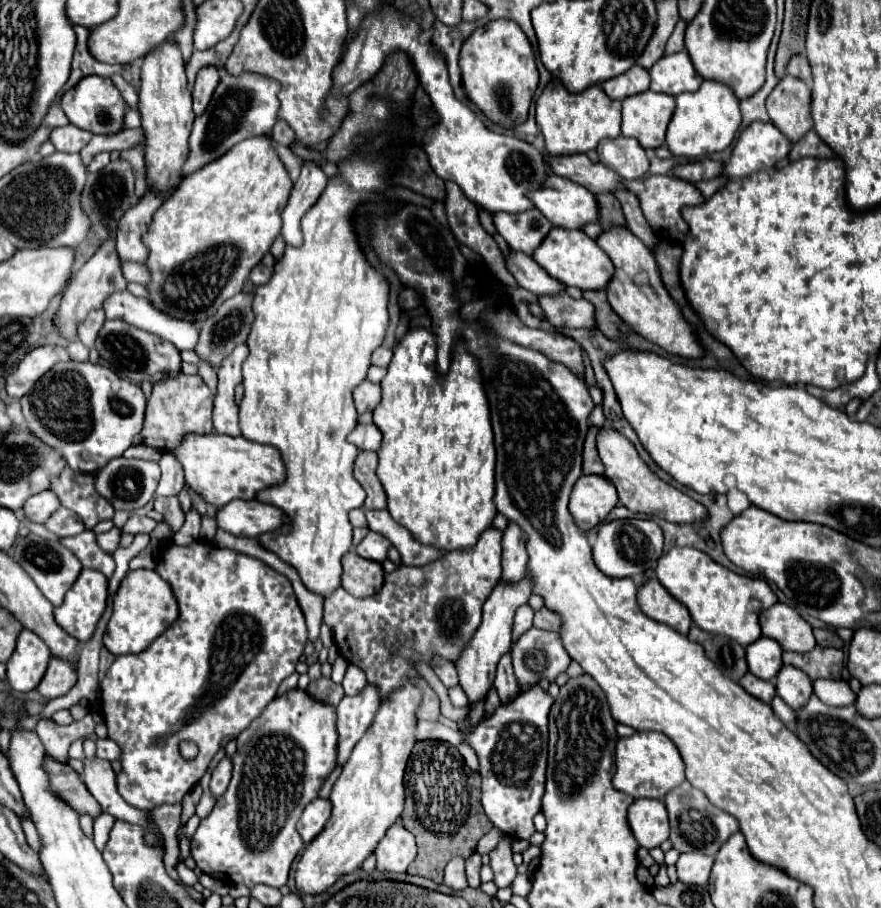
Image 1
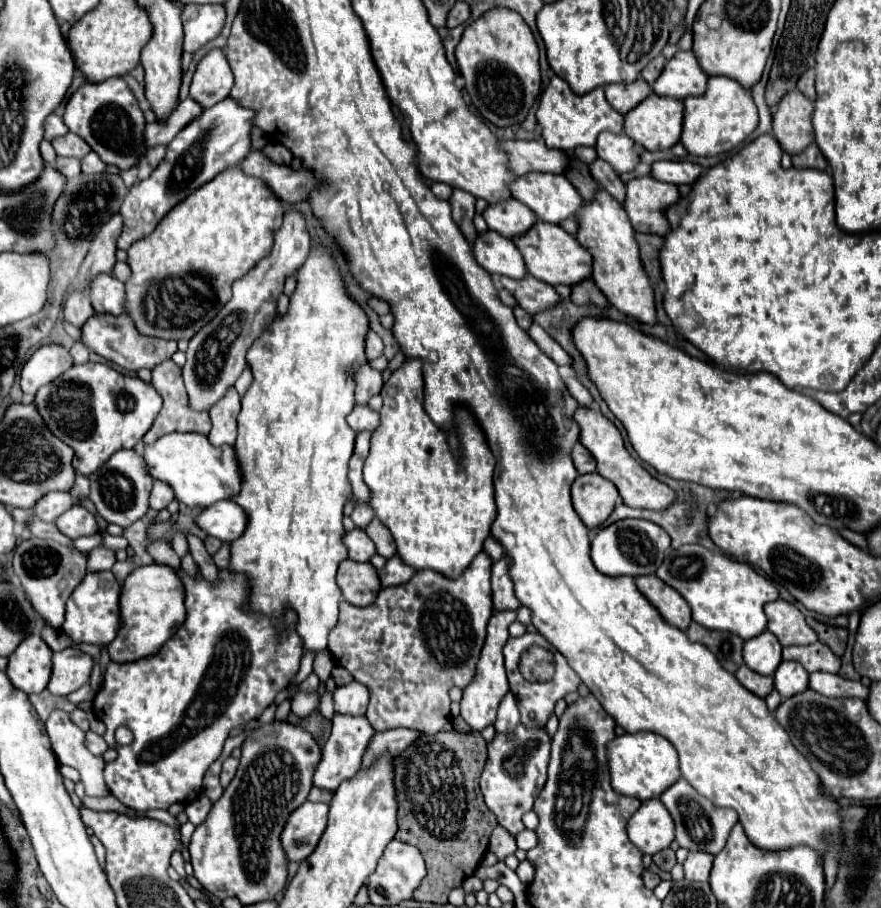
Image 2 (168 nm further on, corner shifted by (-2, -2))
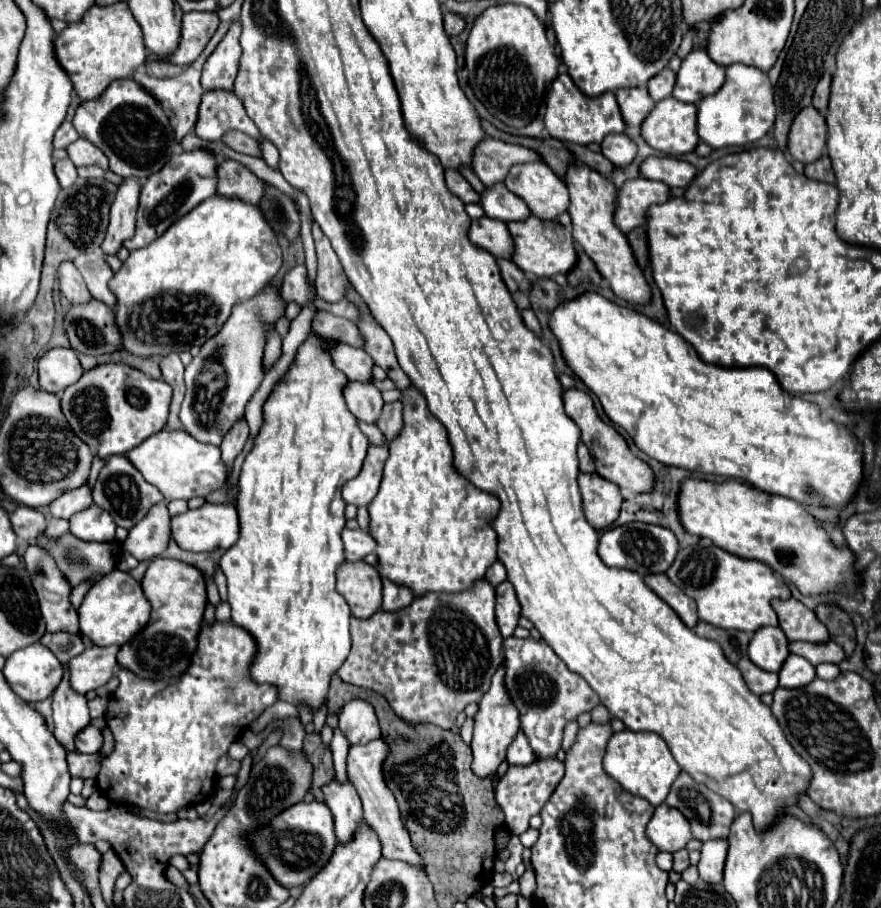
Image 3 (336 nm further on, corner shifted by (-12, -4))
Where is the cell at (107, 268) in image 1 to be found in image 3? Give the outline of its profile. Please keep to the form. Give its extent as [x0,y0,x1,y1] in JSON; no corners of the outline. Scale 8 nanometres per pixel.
[102,177,140,255]

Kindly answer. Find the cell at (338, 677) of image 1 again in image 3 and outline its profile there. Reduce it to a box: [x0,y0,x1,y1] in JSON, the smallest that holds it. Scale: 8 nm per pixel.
[324,781,362,843]

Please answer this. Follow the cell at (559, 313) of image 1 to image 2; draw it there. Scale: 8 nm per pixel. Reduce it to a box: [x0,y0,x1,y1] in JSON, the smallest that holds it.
[500,275,560,315]

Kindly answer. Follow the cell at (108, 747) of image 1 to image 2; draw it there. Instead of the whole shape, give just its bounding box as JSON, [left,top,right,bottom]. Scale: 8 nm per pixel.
[86,731,108,755]

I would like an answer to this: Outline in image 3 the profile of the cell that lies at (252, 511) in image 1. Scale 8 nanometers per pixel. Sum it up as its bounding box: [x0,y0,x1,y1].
[170,503,238,551]

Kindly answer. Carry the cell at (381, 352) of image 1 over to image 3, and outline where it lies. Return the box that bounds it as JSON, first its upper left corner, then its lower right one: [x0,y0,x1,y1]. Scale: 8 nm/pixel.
[312,309,364,347]

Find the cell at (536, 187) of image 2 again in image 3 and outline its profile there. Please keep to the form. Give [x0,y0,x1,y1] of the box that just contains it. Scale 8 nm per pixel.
[504,161,570,219]

